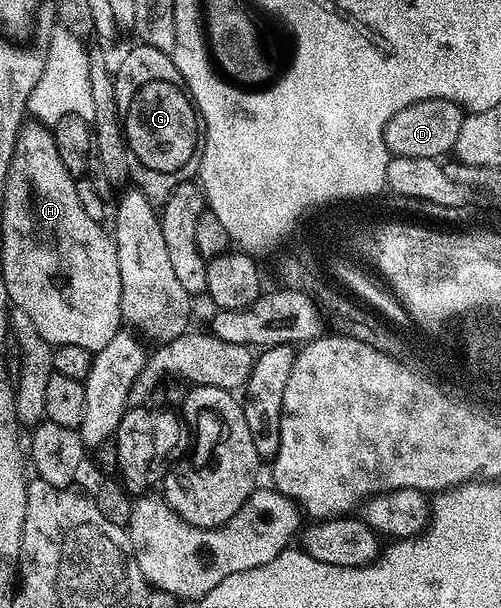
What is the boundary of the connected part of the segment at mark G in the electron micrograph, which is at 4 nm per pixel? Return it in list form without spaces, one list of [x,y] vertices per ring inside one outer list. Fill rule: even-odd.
[[[136,45],[120,68],[115,68],[114,75],[117,105],[123,111],[124,137],[131,155],[131,182],[153,204],[163,204],[178,185],[197,178],[204,156],[199,106],[169,52]]]

